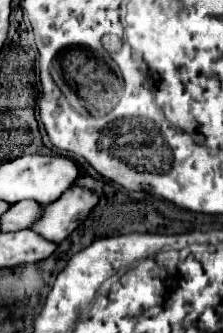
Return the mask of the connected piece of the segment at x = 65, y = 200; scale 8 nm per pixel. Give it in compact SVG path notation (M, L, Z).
M72 186L56 202L42 208L42 216L30 224L30 230L48 242L62 242L96 206L98 196L90 190Z

